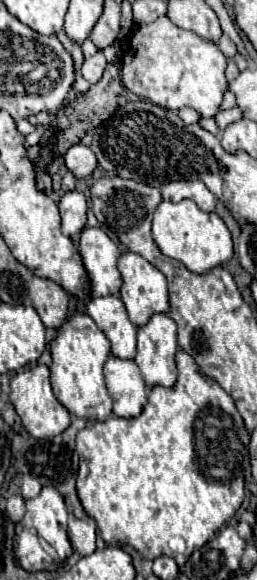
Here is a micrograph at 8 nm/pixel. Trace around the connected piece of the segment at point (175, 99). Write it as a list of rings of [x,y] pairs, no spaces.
[[[161,16],[157,22],[139,26],[133,32],[121,58],[121,80],[129,92],[165,110],[189,106],[203,118],[215,118],[227,90],[225,66],[227,58],[213,42],[205,42],[189,30],[181,30],[167,16]]]

